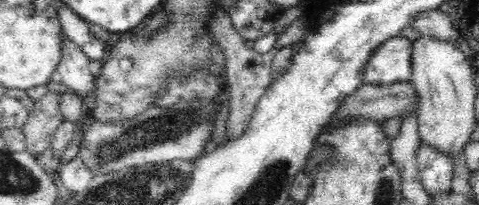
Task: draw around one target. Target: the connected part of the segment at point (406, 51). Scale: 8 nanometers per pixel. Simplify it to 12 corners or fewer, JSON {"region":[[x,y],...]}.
{"region":[[413,41],[383,42],[365,84],[410,83]]}

